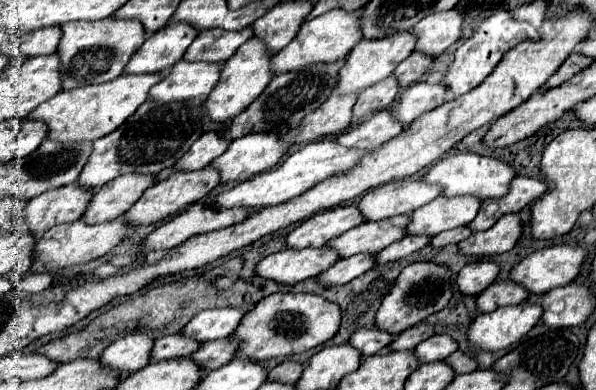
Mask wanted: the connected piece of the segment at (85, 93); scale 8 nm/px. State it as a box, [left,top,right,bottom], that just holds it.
[32,74,164,142]

